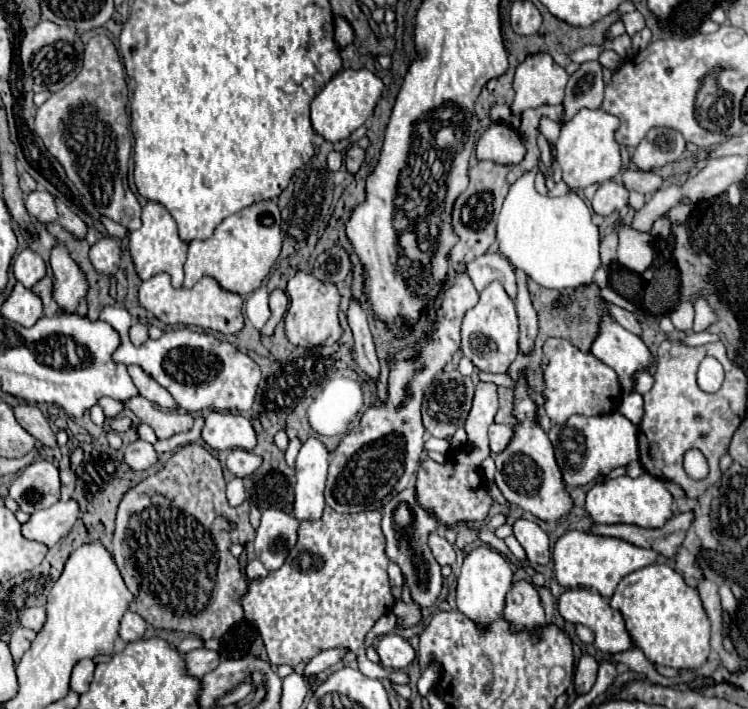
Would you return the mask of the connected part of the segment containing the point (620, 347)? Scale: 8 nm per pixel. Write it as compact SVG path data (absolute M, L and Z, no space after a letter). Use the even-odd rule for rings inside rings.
M603 314L599 320L599 334L591 344L591 352L619 374L625 394L633 392L633 374L647 370L653 360L643 340L627 332L609 314Z

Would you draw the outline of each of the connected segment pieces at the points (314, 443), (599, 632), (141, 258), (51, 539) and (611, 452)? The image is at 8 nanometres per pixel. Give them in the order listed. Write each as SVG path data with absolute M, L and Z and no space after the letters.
M309 438L303 442L295 470L297 470L297 484L295 484L295 504L293 514L297 520L319 520L325 508L325 480L329 468L329 450L319 438Z
M575 588L575 590L567 590L557 602L559 602L559 614L567 622L583 624L593 632L593 636L595 636L593 646L597 650L601 650L603 654L619 654L619 652L631 650L635 646L629 632L627 632L627 628L625 628L623 616L619 614L619 610L613 610L601 594L597 594L593 590L587 590L587 588Z
M147 202L143 206L143 216L141 216L141 228L131 232L131 256L135 262L135 270L141 276L141 280L147 280L159 272L167 272L171 274L173 286L179 288L183 284L183 264L187 258L187 242L183 242L177 234L177 224L173 220L173 216L169 214L169 210L159 204L159 202Z
M73 498L67 502L57 502L43 510L35 510L31 520L23 524L23 536L43 542L51 548L73 528L77 516L79 504Z
M617 410L605 416L571 416L565 424L555 424L549 430L549 440L555 448L565 486L585 486L607 476L613 468L627 466L639 458L637 428Z

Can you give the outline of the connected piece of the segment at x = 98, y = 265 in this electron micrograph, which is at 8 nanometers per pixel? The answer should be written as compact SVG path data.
M101 238L89 252L89 260L99 274L115 276L119 270L119 240Z

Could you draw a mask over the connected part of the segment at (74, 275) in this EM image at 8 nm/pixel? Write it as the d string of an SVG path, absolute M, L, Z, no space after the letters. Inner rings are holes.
M57 244L51 252L51 268L55 274L53 296L61 310L75 312L79 300L87 294L87 280L77 262L69 256L67 248Z

